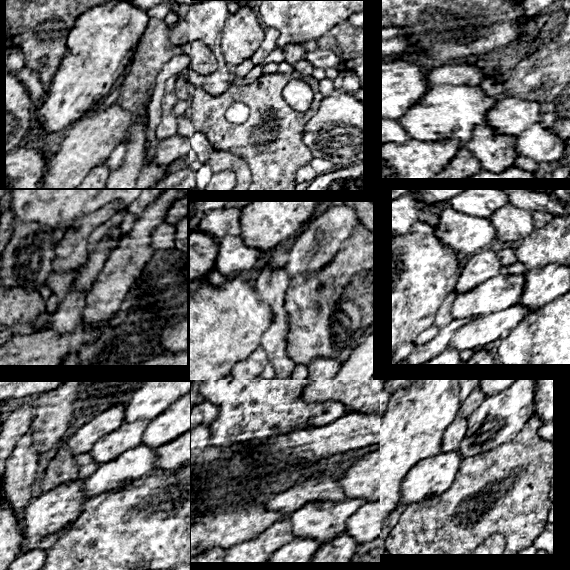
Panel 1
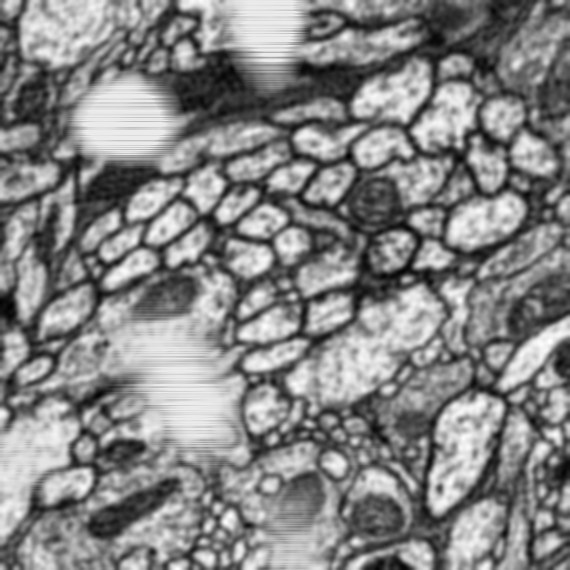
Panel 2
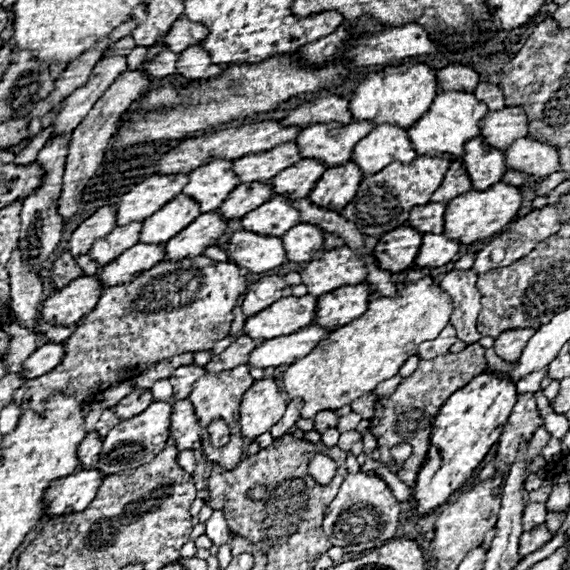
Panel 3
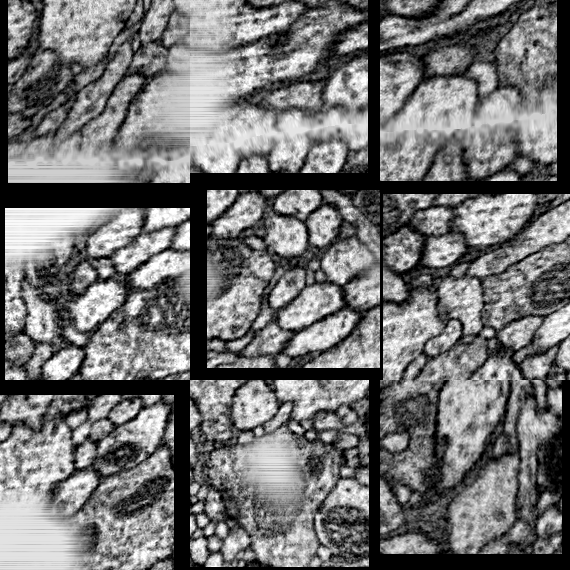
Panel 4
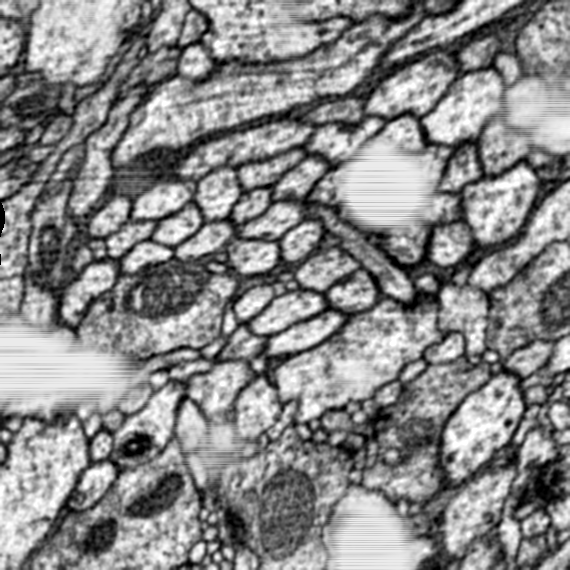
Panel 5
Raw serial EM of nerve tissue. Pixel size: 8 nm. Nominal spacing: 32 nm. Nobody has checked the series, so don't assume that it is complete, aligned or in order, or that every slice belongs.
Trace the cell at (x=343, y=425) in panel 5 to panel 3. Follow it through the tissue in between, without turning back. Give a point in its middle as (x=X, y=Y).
(x=326, y=420)

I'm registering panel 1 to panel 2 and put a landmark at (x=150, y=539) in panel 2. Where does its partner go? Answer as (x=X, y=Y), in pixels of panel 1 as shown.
(x=502, y=526)

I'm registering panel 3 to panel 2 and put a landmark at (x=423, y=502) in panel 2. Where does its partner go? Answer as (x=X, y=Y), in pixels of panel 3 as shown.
(x=408, y=504)

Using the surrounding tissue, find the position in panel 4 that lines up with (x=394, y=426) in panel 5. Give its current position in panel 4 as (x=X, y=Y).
(x=390, y=409)

